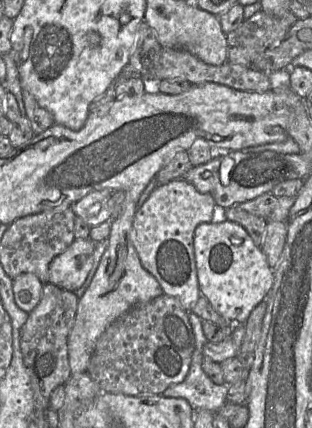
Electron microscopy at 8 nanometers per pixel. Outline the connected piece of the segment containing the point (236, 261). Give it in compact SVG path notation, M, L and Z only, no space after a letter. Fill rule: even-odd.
M226 220L219 223L202 223L196 227L194 253L201 295L205 296L213 308L231 324L246 324L251 312L265 300L274 283L274 269L269 266L262 248L254 243L240 224ZM232 235L240 237L243 243L234 245L230 239Z

